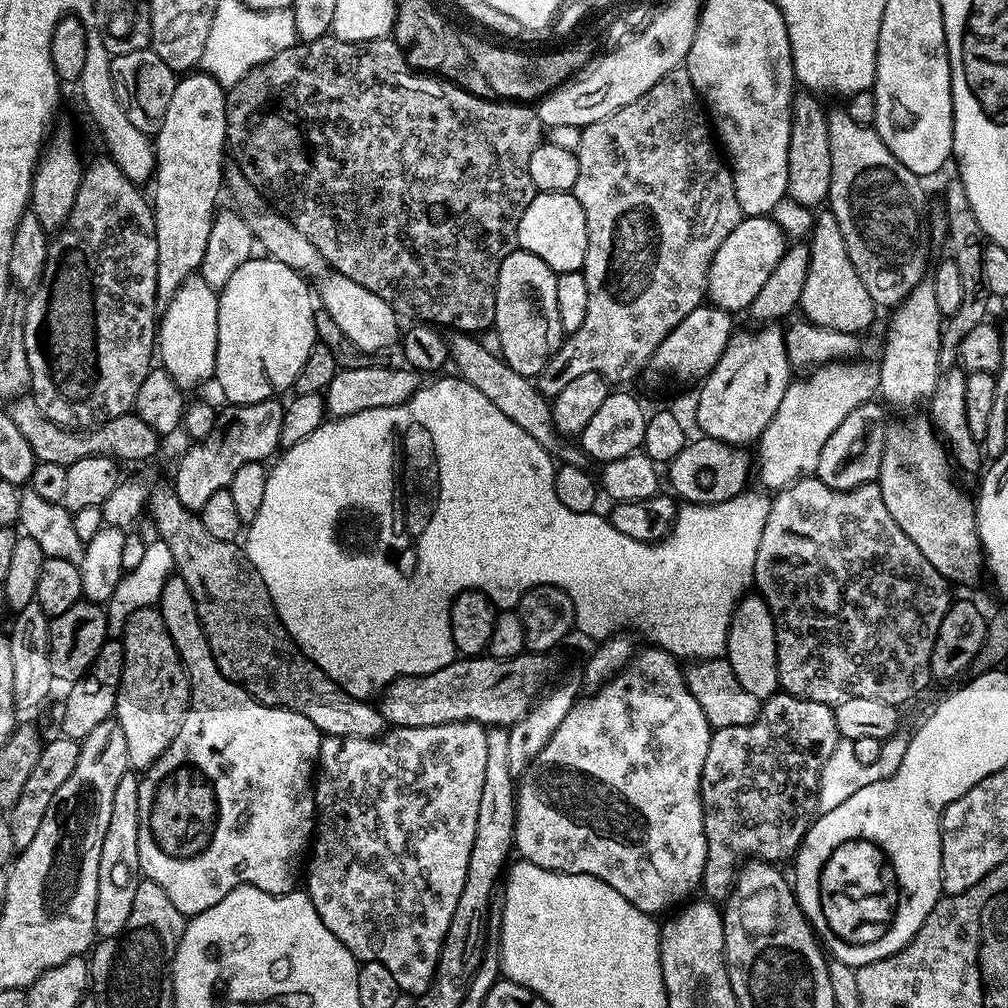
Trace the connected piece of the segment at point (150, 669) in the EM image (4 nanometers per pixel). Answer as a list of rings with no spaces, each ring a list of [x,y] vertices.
[[[155,607],[138,609],[124,621],[123,632],[124,669],[114,718],[122,726],[122,734],[126,734],[129,765],[147,770],[182,730],[190,699],[188,674]]]

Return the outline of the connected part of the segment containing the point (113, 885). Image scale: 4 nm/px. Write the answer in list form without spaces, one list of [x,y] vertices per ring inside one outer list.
[[[129,770],[122,774],[114,790],[114,810],[110,810],[110,826],[102,842],[102,858],[98,862],[98,906],[94,910],[97,937],[117,936],[130,918],[134,906],[134,890],[142,879],[138,862],[138,786],[140,776]]]

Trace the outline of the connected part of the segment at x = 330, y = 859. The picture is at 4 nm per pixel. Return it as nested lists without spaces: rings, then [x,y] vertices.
[[[463,720],[462,722],[446,722],[440,726],[422,726],[421,728],[392,728],[385,731],[384,735],[375,740],[367,740],[366,738],[350,738],[349,736],[324,736],[320,742],[320,758],[318,767],[314,772],[314,791],[316,793],[316,827],[310,845],[310,859],[306,864],[306,880],[308,876],[308,885],[306,891],[310,902],[314,902],[314,910],[318,910],[318,918],[322,918],[322,922],[326,924],[330,930],[330,934],[334,934],[334,938],[338,938],[342,942],[342,946],[346,946],[346,950],[350,950],[350,954],[355,956],[357,961],[373,960],[374,962],[382,962],[382,966],[386,966],[386,970],[390,970],[390,974],[394,974],[394,982],[398,982],[401,993],[407,994],[409,997],[415,998],[423,994],[430,986],[430,982],[436,973],[436,963],[438,962],[438,954],[440,947],[444,941],[446,930],[450,926],[450,918],[454,914],[454,906],[458,906],[458,894],[462,894],[462,886],[466,883],[466,865],[470,863],[470,846],[474,846],[474,830],[478,826],[478,805],[482,799],[482,781],[486,775],[486,728],[485,725],[474,722],[473,720]]]

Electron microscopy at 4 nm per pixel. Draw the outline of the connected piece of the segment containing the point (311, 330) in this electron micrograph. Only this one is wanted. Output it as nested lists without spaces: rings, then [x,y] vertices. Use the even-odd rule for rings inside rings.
[[[253,258],[242,262],[230,282],[219,289],[217,360],[214,383],[220,387],[229,405],[253,404],[279,397],[295,385],[298,370],[306,363],[310,350],[318,341],[314,318],[318,308],[314,303],[314,292],[308,289],[309,281],[285,263],[271,258]]]

